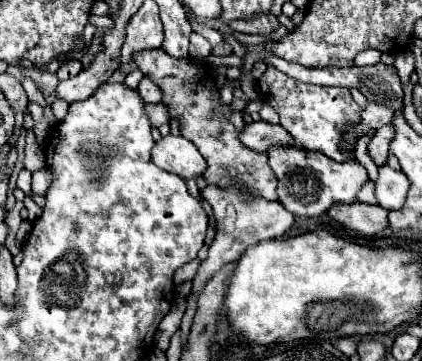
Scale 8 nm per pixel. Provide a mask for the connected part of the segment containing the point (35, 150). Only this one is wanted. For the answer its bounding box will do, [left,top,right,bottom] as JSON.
[24,130,46,173]

